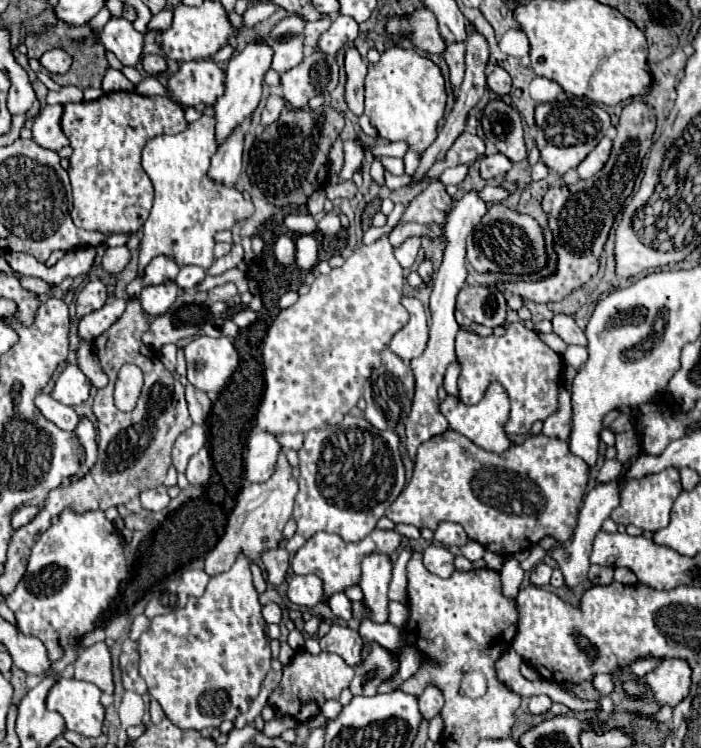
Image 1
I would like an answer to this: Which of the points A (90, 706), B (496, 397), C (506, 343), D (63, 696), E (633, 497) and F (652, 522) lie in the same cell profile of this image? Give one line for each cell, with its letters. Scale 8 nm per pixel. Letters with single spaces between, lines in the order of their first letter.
A D
B
C
E F

